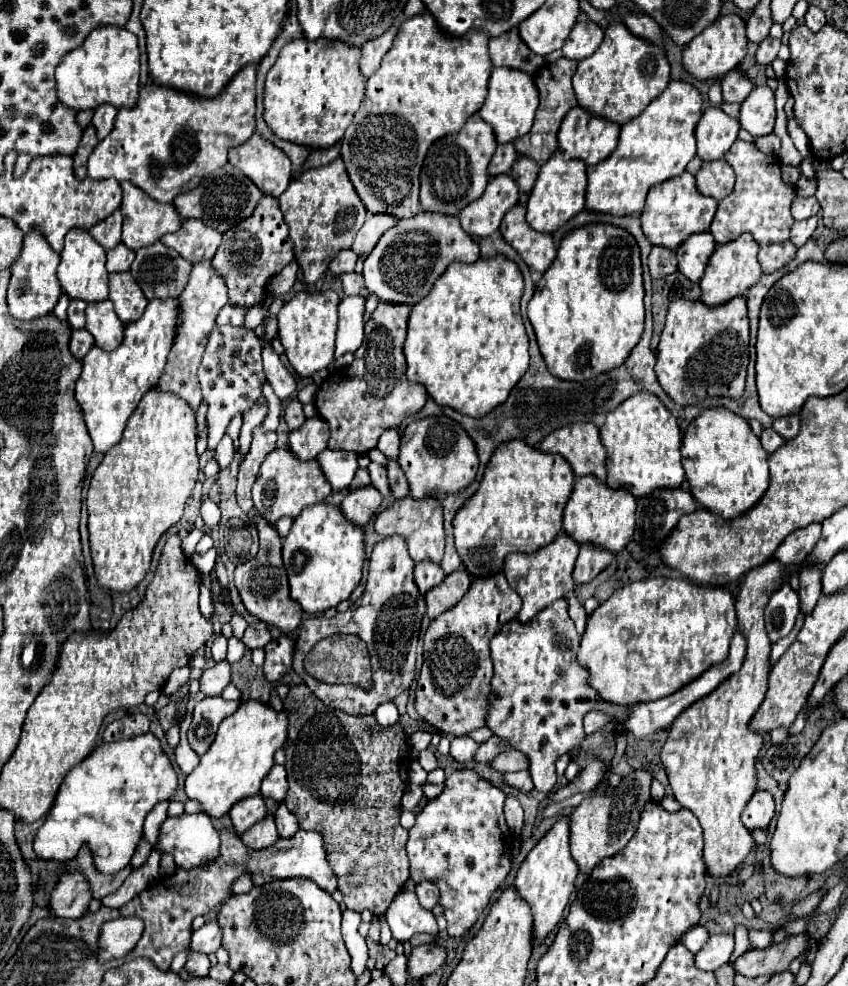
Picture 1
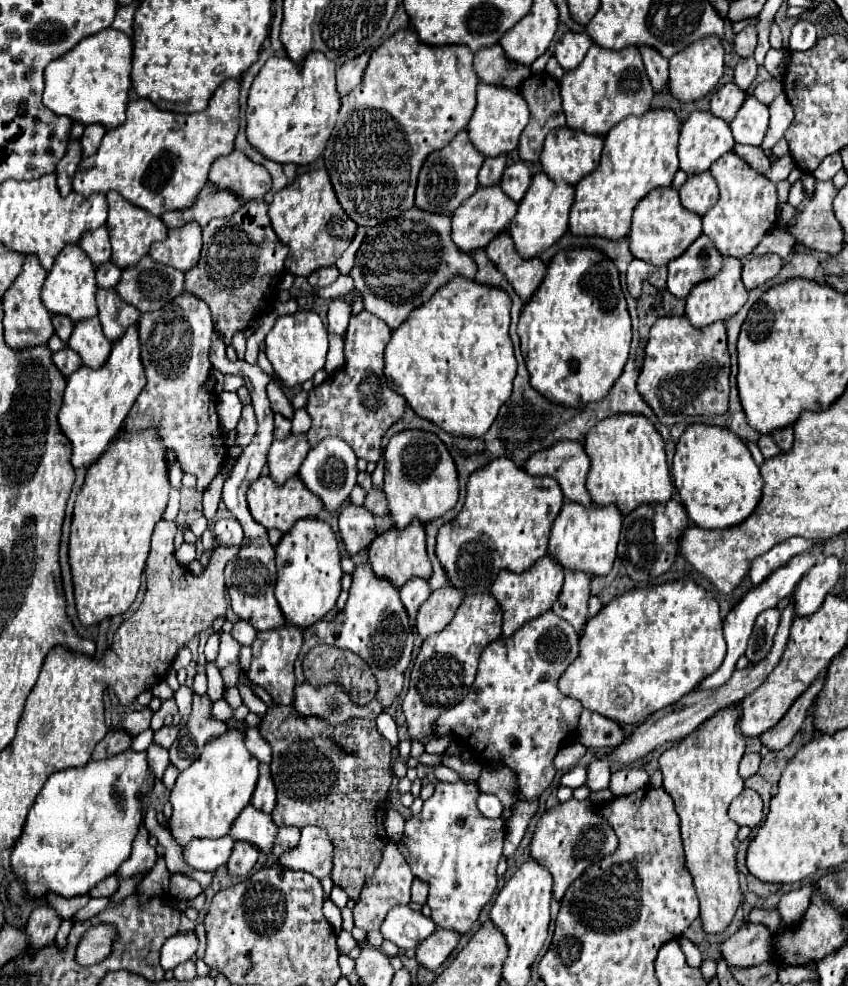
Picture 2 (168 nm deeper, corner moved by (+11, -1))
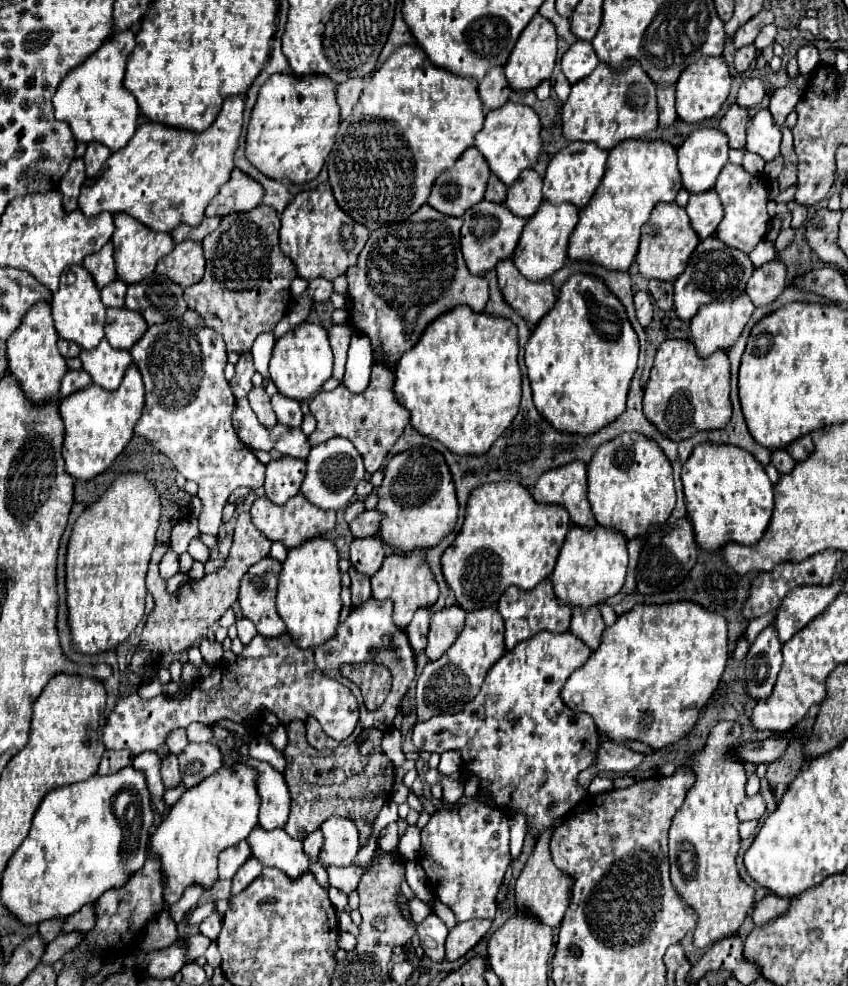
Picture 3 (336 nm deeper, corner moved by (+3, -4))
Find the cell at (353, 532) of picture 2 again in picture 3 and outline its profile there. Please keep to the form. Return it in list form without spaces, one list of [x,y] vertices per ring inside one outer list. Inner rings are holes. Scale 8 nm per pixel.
[[[376,536],[354,540],[350,546],[350,562],[356,572],[364,576],[374,576],[384,560],[382,542]]]

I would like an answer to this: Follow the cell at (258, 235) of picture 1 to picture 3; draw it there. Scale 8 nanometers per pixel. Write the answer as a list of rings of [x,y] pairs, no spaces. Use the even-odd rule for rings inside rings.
[[[260,204],[250,212],[224,216],[220,226],[202,242],[206,256],[206,272],[198,284],[184,290],[184,300],[190,310],[198,312],[206,320],[208,328],[222,334],[226,342],[226,352],[248,352],[252,348],[254,338],[262,332],[272,332],[280,318],[286,314],[290,302],[290,282],[296,278],[296,268],[278,246],[278,230],[278,212],[274,212],[274,208],[270,206]]]

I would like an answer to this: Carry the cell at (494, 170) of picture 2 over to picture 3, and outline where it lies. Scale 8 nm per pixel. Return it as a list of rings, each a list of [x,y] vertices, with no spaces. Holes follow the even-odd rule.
[[[490,176],[484,198],[490,200],[490,202],[498,202],[498,204],[502,204],[502,202],[506,200],[506,190],[508,190],[508,188],[506,188],[496,176]]]

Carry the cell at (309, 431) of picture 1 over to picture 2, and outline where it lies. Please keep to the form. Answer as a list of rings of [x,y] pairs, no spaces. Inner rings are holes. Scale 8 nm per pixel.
[[[290,435],[282,441],[274,439],[270,453],[268,453],[268,465],[270,465],[270,475],[274,481],[284,483],[288,477],[298,473],[306,453],[310,451],[310,443],[306,441],[306,435]]]

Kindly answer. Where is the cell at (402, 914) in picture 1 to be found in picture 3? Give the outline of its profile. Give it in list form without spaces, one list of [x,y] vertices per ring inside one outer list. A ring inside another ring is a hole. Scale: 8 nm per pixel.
[[[430,914],[422,924],[416,926],[416,932],[420,936],[424,954],[434,962],[444,960],[444,942],[448,936],[446,924],[436,914]]]

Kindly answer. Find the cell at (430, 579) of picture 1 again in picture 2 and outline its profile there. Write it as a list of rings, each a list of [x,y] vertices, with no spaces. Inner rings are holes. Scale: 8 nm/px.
[[[412,577],[406,585],[402,585],[400,597],[402,597],[402,603],[406,605],[408,615],[414,621],[418,607],[430,597],[430,585],[428,581],[422,581],[422,577]]]

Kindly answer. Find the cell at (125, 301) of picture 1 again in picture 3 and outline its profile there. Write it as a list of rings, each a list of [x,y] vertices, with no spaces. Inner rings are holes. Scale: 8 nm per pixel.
[[[110,308],[106,312],[106,340],[112,348],[130,350],[148,330],[148,324],[142,320],[138,312],[130,312],[126,308]]]

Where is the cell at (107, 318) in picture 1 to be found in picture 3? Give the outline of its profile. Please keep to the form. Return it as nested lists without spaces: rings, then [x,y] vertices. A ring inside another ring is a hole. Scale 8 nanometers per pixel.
[[[106,340],[98,344],[98,348],[90,352],[82,352],[80,360],[84,362],[84,370],[92,376],[94,384],[98,384],[106,392],[118,390],[128,366],[132,364],[130,352],[118,352],[110,348]]]

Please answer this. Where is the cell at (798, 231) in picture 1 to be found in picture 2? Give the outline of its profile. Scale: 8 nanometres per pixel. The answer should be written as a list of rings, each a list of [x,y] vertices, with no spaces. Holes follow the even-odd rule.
[[[774,227],[772,231],[768,231],[764,235],[764,239],[760,241],[760,245],[752,251],[752,255],[760,255],[760,253],[778,253],[782,259],[786,259],[792,249],[794,249],[796,241],[792,237],[792,233],[784,227]]]

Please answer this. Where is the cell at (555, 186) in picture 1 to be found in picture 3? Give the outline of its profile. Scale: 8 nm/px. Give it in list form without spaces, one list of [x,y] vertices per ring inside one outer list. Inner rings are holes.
[[[544,202],[538,208],[538,212],[526,222],[522,238],[516,246],[512,262],[518,268],[518,272],[532,282],[548,280],[554,272],[558,272],[564,266],[568,238],[570,238],[570,232],[574,230],[576,222],[578,222],[578,208],[576,206],[572,206],[572,204],[558,204],[556,206],[556,204]]]

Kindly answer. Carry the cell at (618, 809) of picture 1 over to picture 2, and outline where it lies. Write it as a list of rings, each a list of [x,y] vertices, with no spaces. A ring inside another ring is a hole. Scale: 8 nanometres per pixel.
[[[572,797],[540,817],[530,843],[530,855],[552,873],[554,897],[560,899],[576,877],[580,877],[590,865],[594,865],[594,861],[600,861],[602,857],[614,853],[616,847],[618,837],[612,825],[606,823],[606,819],[598,813],[598,809],[590,801],[578,801]]]

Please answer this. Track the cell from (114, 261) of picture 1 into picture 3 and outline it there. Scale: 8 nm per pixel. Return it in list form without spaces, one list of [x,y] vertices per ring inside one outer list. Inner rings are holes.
[[[114,280],[106,288],[102,288],[102,302],[106,308],[122,308],[126,296],[126,284],[122,280]]]

